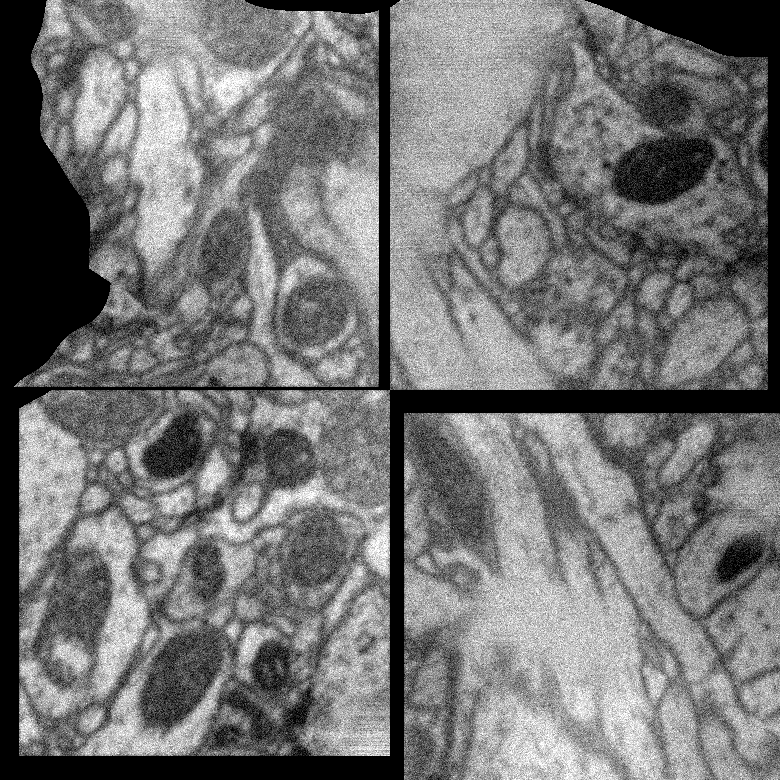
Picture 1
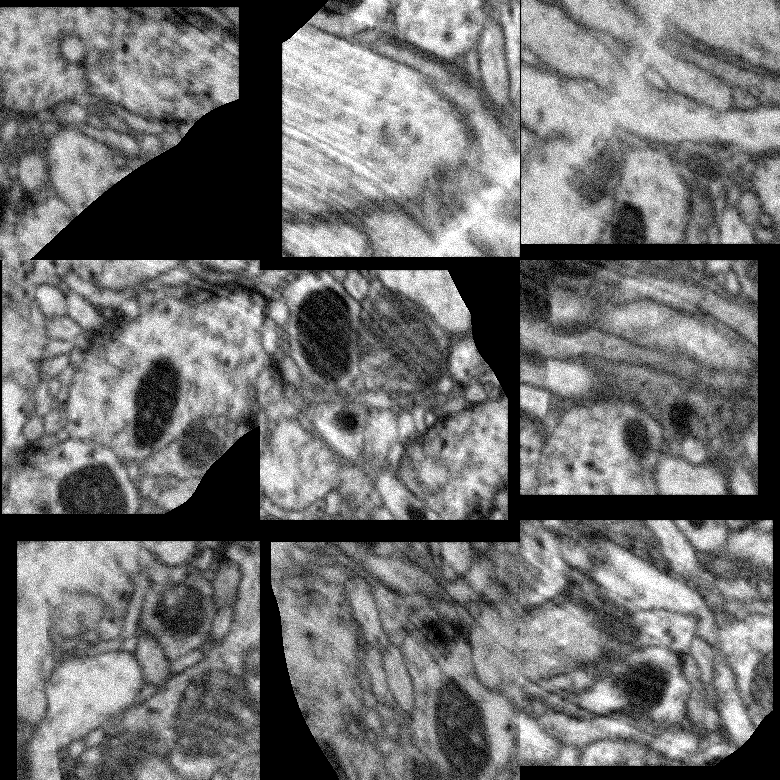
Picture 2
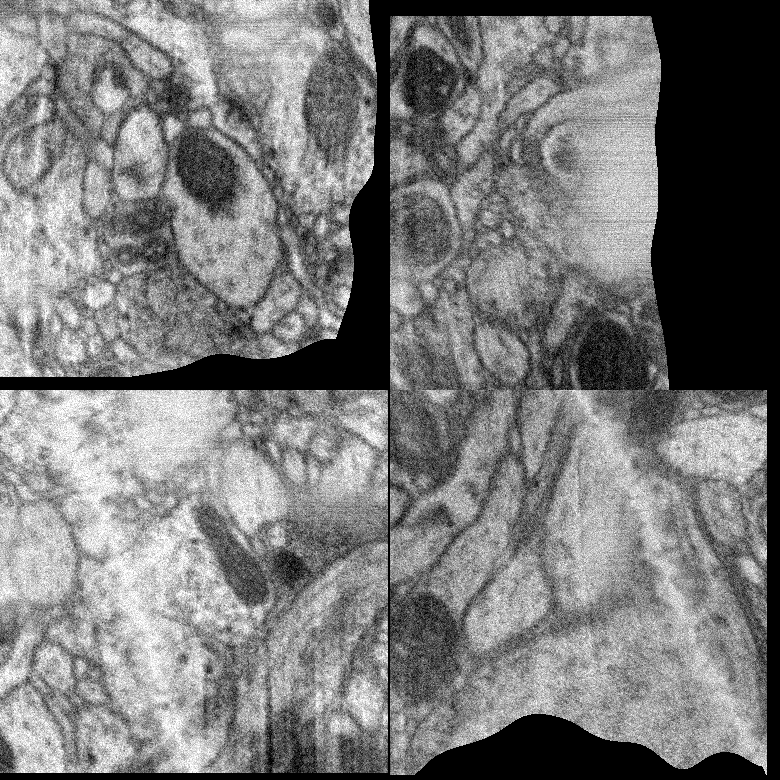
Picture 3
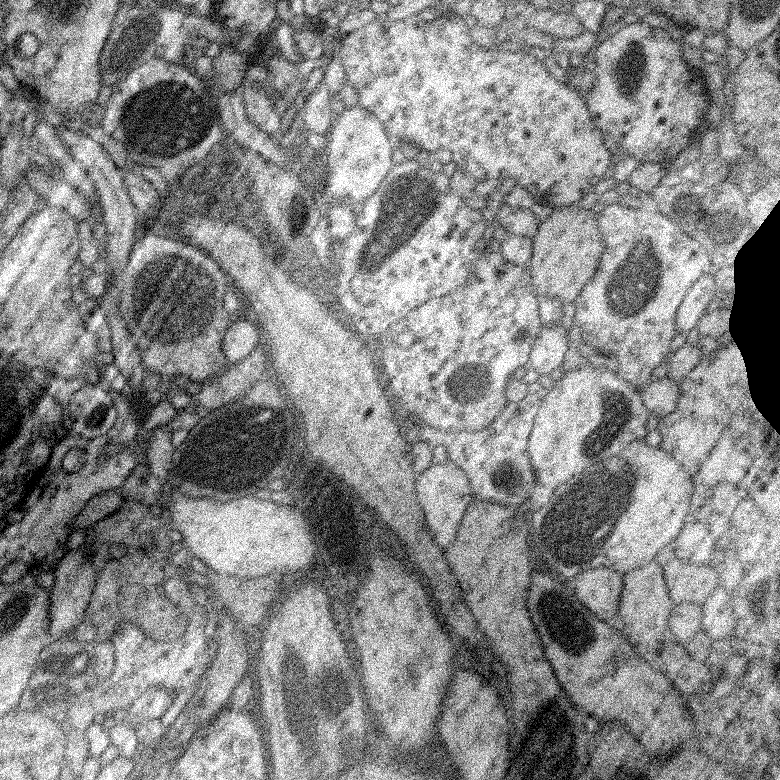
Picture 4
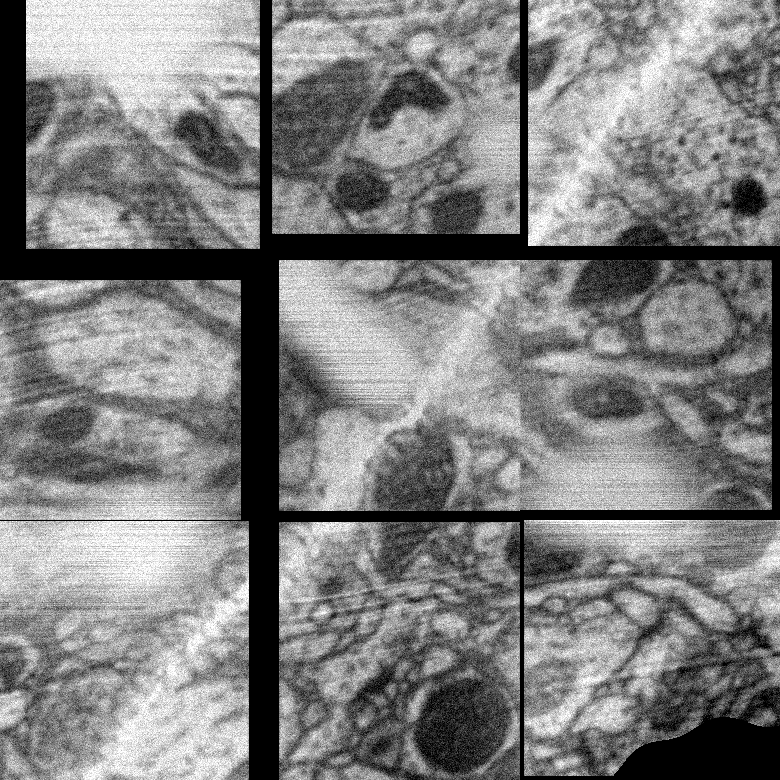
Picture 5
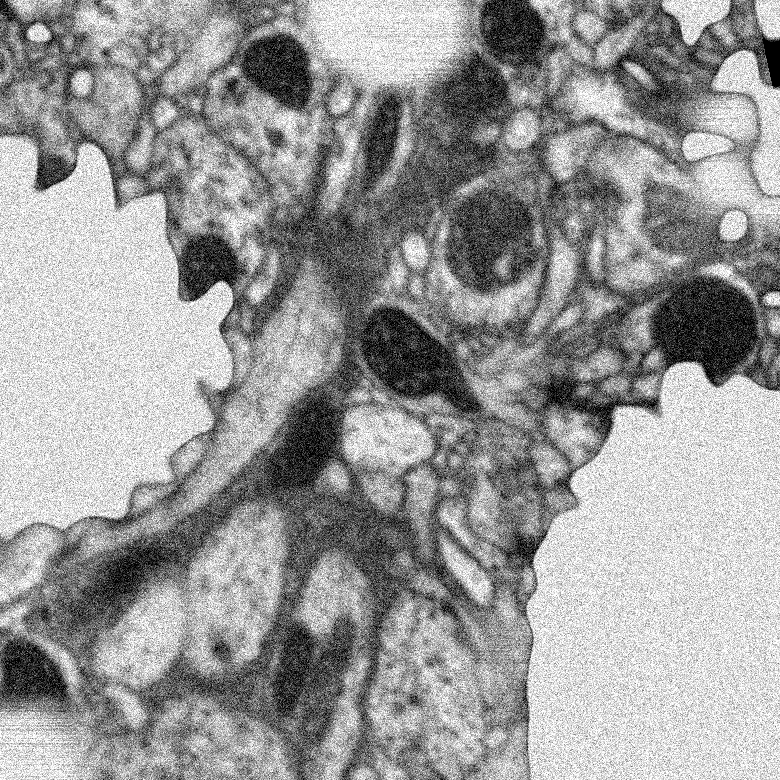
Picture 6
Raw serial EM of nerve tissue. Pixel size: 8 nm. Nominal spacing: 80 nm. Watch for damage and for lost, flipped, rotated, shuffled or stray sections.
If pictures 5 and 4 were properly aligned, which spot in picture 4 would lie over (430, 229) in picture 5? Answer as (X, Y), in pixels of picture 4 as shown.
(456, 415)

